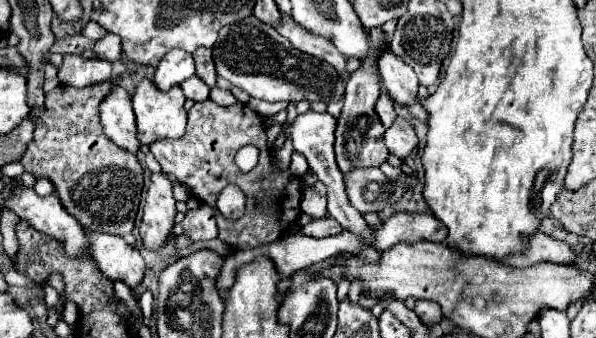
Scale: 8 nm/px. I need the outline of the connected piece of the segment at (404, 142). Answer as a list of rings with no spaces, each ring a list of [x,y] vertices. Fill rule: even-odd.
[[[397,118],[391,128],[385,130],[385,144],[391,154],[405,160],[417,146],[417,134],[413,124],[405,118]]]

